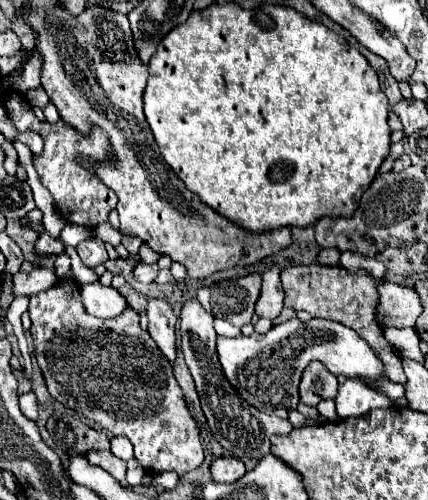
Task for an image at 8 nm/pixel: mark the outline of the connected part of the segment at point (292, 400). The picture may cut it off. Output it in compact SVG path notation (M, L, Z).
M292 318L292 320L286 320L282 324L276 324L272 326L270 332L266 334L252 334L252 336L238 336L238 338L218 338L216 340L216 348L218 348L218 358L220 358L220 364L226 372L226 378L230 380L230 384L234 384L234 388L238 388L238 394L248 402L252 404L254 408L266 412L266 414L276 414L280 418L288 418L288 414L292 410L296 410L300 398L298 398L298 384L300 384L300 376L302 376L302 370L312 362L312 360L320 360L328 366L328 370L332 374L342 374L346 378L356 378L360 382L364 382L366 386L370 386L374 392L390 398L390 400L396 400L400 396L404 396L406 388L404 384L398 384L398 382L392 382L386 378L384 374L384 364L382 360L378 358L378 354L370 348L370 344L366 340L362 340L352 328L340 324L340 322L334 322L334 320L324 320L324 318L312 318L310 322L302 322L298 318Z

